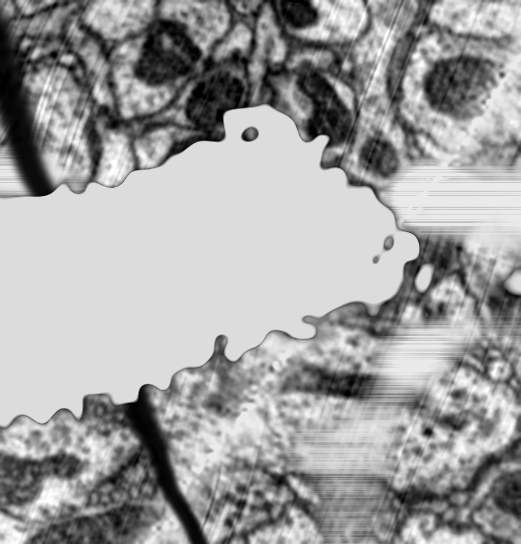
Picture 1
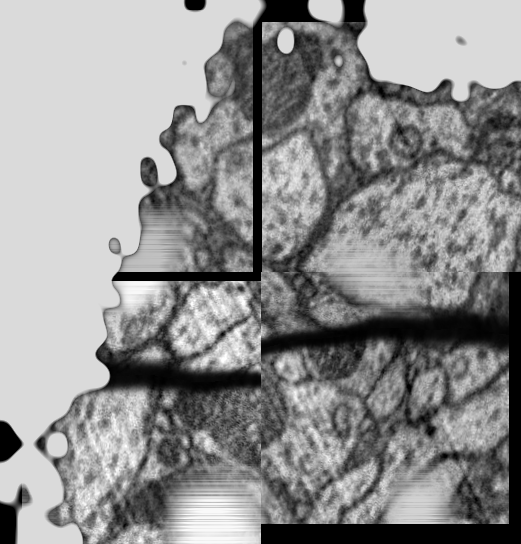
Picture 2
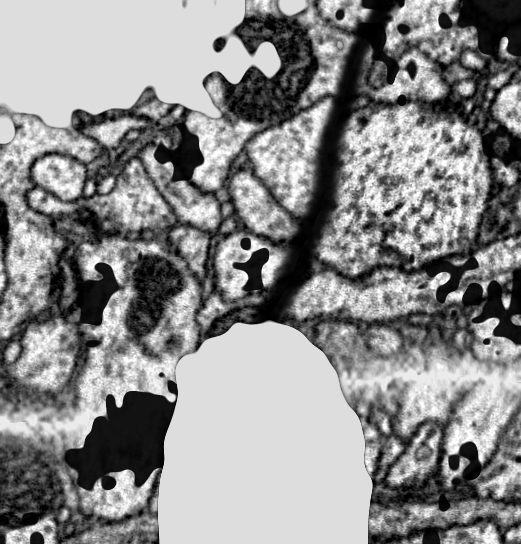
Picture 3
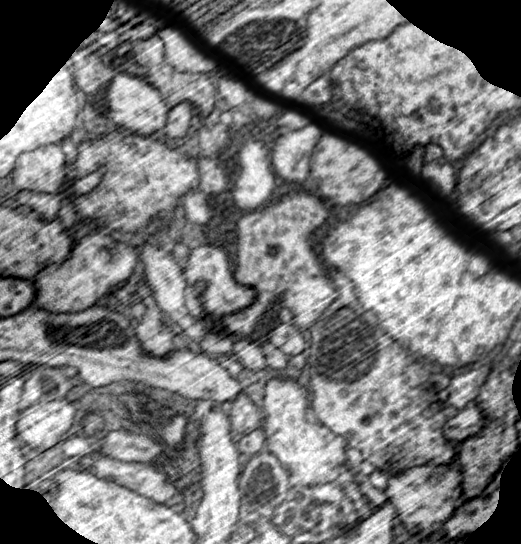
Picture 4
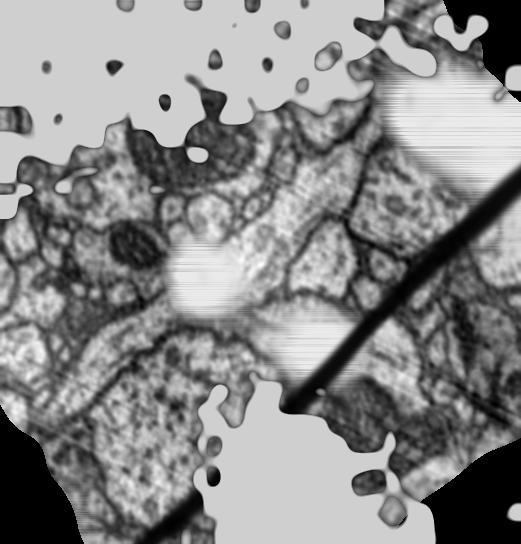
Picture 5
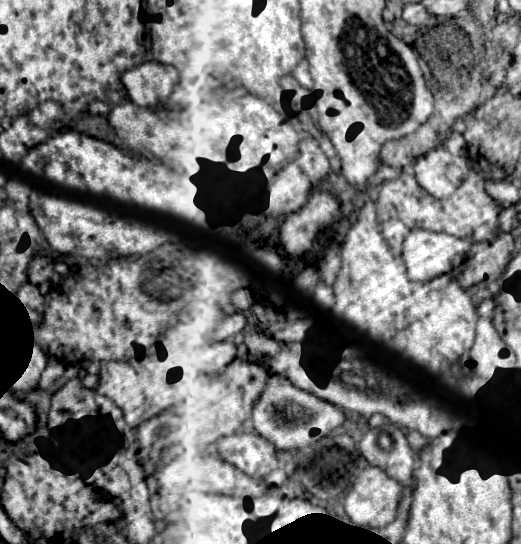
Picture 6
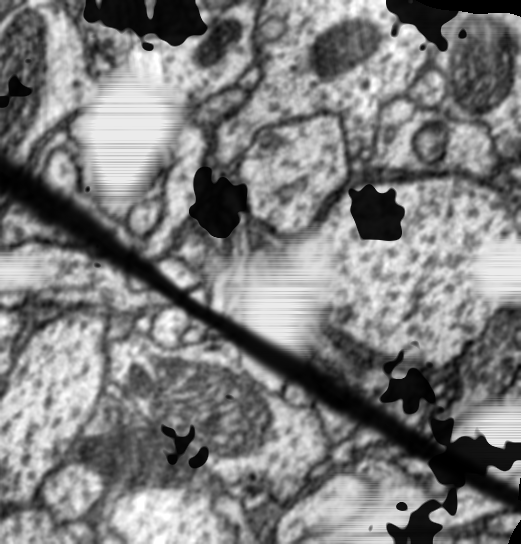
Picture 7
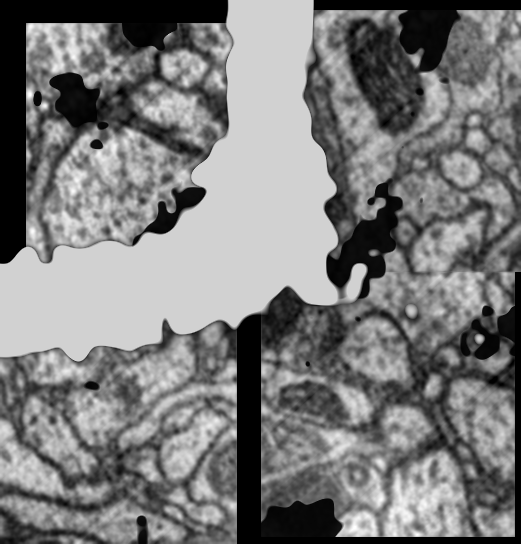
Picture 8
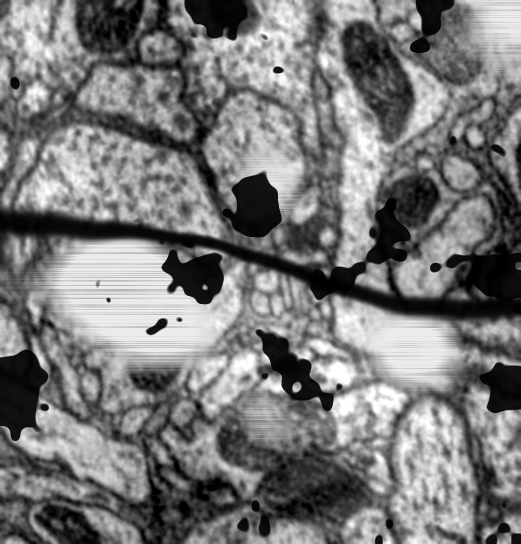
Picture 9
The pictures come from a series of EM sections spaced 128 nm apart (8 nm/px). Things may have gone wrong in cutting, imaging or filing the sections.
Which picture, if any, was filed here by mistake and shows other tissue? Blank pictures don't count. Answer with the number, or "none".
1

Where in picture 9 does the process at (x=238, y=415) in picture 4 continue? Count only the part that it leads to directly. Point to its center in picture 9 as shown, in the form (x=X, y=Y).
(x=208, y=367)

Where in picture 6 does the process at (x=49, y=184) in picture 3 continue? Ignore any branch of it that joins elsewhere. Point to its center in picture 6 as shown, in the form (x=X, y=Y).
(x=433, y=171)

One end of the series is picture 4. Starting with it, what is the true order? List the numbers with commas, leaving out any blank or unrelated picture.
4, 6, 8, 9, 7, 2, 5, 3

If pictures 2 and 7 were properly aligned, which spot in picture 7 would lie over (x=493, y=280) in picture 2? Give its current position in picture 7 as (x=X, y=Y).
(x=489, y=341)

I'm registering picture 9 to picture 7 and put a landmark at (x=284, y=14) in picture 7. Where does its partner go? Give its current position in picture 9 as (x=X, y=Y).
(x=315, y=15)

